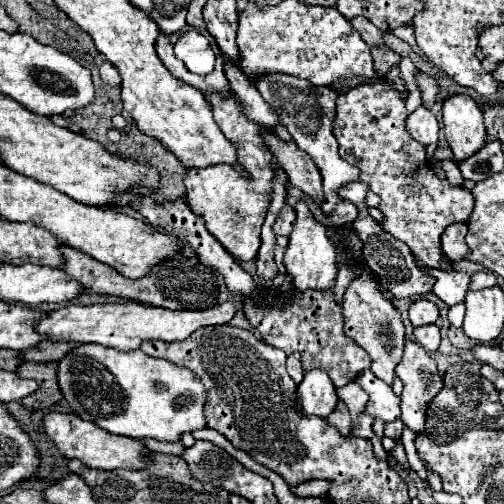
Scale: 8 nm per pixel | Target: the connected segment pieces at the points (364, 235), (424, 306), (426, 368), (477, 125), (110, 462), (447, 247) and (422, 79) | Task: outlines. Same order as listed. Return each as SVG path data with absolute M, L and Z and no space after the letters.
M362 181L348 183L346 187L340 189L340 197L358 207L358 217L356 217L356 221L352 225L354 225L354 231L356 231L358 239L362 241L362 257L364 257L366 265L378 275L380 285L396 299L406 299L406 297L424 295L424 293L432 291L436 279L426 275L418 265L414 265L414 257L412 257L410 247L406 243L400 243L394 235L388 235L388 231L384 231L380 227L380 223L370 217L370 213L368 213L370 207L366 205L366 193L368 191L370 191L370 187L366 183L362 183Z
M420 299L420 301L414 301L410 305L410 321L414 327L436 323L438 317L440 317L440 309L432 301Z
M406 341L404 347L404 357L402 361L396 365L396 375L400 377L400 381L404 383L404 391L402 391L402 421L404 425L408 425L412 431L422 433L426 429L426 417L428 417L428 401L434 399L432 391L440 391L440 387L444 387L444 377L438 373L436 361L418 345L412 341Z
M454 95L444 101L444 135L454 153L454 161L468 159L484 147L486 131L480 105L470 95Z
M50 413L44 419L44 431L48 435L48 439L56 445L56 449L72 459L80 459L86 467L92 469L142 469L146 467L142 463L142 455L146 453L146 447L140 439L128 439L122 435L112 435L100 427L96 427L94 423L86 423L84 419L80 419L78 415L64 415L64 413Z
M452 223L450 227L444 229L444 233L442 233L442 249L444 249L444 255L448 259L462 261L468 255L466 233L468 233L466 223Z
M418 71L416 73L416 85L418 85L420 93L422 93L422 105L426 109L432 109L436 105L436 101L438 101L438 93L440 93L438 81L434 77Z

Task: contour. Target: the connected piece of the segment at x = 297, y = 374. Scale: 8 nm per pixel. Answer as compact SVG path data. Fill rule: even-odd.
M292 353L292 355L288 357L288 361L286 361L286 369L288 369L288 375L290 375L296 383L302 381L302 377L304 377L304 369L302 369L300 355L298 355L298 353Z

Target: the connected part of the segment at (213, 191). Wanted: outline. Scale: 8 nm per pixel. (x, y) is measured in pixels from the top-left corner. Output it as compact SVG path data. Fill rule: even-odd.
M210 97L210 105L214 107L214 121L220 125L222 133L238 145L238 163L250 173L250 179L234 171L230 165L212 165L206 169L186 171L186 199L194 213L202 215L206 221L206 229L224 245L224 249L238 261L252 261L258 255L260 247L260 227L264 223L270 191L272 191L272 155L266 149L262 137L258 135L258 125L248 121L236 99Z

